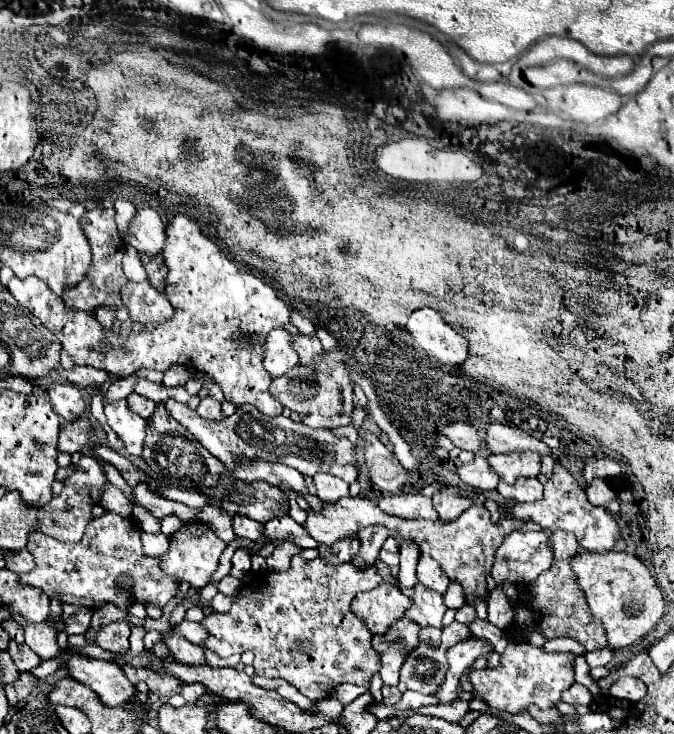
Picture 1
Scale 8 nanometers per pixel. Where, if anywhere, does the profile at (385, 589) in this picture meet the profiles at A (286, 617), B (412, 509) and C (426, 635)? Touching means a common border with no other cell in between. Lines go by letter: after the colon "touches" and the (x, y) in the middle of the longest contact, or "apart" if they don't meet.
A: touches (356, 614)
B: apart
C: apart

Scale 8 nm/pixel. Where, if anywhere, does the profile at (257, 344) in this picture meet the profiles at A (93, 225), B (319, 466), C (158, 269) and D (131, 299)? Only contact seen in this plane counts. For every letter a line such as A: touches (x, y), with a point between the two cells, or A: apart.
A: touches (75, 309)
B: touches (259, 410)
C: touches (167, 271)
D: touches (160, 323)

